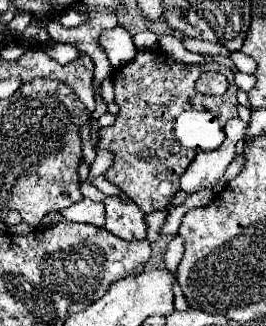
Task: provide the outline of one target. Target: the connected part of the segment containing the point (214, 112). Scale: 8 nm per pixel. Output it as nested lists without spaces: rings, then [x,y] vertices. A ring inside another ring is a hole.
[[[139,50],[131,64],[125,64],[123,68],[117,68],[111,76],[115,86],[115,104],[121,108],[121,112],[115,118],[115,124],[111,128],[101,128],[99,134],[99,146],[97,148],[109,148],[115,152],[115,160],[111,168],[105,172],[105,178],[119,186],[145,214],[155,210],[167,210],[171,200],[175,198],[179,190],[179,178],[187,170],[187,166],[193,162],[193,158],[201,150],[215,150],[225,140],[225,124],[231,118],[237,118],[237,84],[233,82],[233,72],[225,66],[207,62],[207,64],[183,64],[173,60],[161,50]],[[201,72],[221,72],[229,80],[229,88],[223,96],[205,96],[195,90],[195,80]]]

